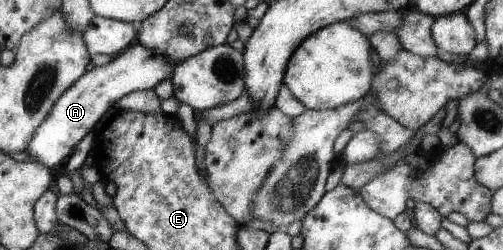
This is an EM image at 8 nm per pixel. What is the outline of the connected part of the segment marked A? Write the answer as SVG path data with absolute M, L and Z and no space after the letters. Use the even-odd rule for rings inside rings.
M135 41L122 52L111 58L109 63L95 66L77 78L53 104L45 119L35 128L27 142L27 155L33 162L47 169L69 157L78 141L99 121L107 109L123 95L140 89L153 89L163 79L170 79L175 62L168 62L165 56L143 47Z

